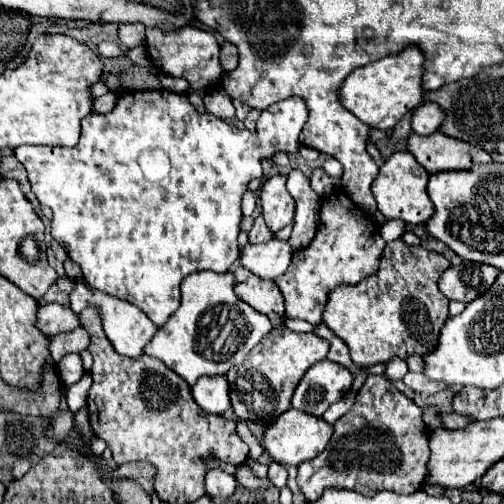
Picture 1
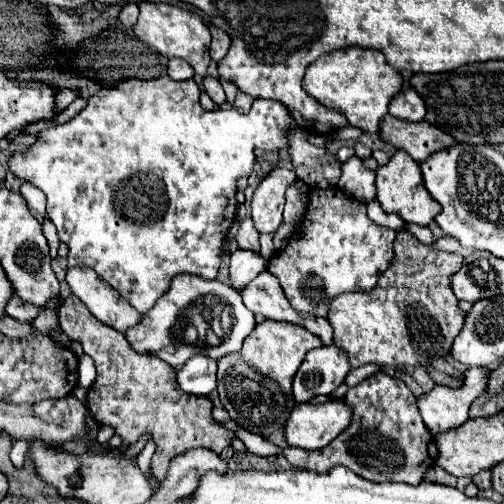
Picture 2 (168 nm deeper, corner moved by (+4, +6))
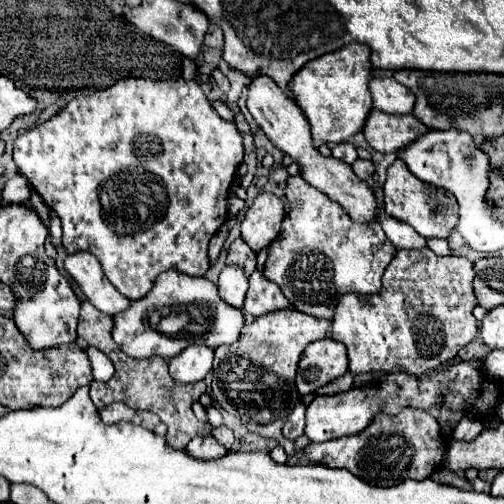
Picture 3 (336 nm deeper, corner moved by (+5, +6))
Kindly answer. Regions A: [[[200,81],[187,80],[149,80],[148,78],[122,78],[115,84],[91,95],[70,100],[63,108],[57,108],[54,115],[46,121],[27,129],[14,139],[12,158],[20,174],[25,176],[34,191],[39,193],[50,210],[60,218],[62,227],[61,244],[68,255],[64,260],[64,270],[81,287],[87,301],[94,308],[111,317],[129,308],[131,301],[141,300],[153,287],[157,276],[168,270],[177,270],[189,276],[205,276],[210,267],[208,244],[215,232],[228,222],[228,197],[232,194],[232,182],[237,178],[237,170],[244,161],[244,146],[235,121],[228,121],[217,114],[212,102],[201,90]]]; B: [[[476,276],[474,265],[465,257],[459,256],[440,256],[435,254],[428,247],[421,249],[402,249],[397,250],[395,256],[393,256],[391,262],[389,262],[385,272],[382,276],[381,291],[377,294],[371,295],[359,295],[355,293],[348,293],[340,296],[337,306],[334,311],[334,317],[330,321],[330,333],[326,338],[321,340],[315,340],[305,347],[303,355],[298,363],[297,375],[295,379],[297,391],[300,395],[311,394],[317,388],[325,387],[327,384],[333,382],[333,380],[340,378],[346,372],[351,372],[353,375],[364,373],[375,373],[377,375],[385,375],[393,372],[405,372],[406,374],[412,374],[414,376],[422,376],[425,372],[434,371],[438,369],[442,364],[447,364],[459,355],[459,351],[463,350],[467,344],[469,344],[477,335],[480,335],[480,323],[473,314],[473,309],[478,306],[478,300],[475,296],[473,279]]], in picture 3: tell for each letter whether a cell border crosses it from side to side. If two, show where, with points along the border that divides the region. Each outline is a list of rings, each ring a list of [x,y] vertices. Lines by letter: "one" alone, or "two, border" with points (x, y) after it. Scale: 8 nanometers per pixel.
A: two, border (68, 254), (78, 250), (90, 251), (98, 260), (109, 282), (130, 301)
B: two, border (329, 336), (344, 345), (348, 370)

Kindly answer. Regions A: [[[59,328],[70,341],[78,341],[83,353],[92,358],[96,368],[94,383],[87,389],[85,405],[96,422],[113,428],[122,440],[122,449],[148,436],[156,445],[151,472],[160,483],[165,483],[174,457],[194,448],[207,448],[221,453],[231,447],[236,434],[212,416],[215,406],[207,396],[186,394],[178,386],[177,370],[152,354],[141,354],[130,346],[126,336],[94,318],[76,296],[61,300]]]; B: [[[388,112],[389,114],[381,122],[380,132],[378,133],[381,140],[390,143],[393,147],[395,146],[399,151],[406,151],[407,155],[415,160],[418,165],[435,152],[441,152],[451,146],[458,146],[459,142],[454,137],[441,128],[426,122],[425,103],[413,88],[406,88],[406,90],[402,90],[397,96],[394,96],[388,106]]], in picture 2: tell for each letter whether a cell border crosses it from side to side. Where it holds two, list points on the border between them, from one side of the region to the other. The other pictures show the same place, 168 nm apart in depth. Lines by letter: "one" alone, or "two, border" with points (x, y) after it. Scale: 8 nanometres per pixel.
A: one
B: two, border (389, 113), (410, 121), (421, 121), (424, 119)

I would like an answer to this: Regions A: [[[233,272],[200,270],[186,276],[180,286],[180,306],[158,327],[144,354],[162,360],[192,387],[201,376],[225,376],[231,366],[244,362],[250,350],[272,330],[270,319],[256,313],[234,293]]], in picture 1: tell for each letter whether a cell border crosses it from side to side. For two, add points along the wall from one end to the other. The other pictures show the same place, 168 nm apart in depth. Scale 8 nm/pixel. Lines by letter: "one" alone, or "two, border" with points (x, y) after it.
A: one

